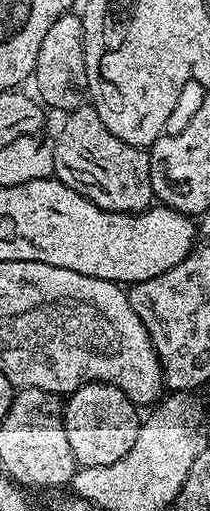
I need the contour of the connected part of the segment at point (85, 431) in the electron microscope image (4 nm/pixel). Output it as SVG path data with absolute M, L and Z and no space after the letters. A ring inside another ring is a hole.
M88 383L64 400L65 428L71 453L81 467L115 465L119 457L131 453L131 445L139 437L142 416L137 416L138 404L132 403L115 385L110 383Z

